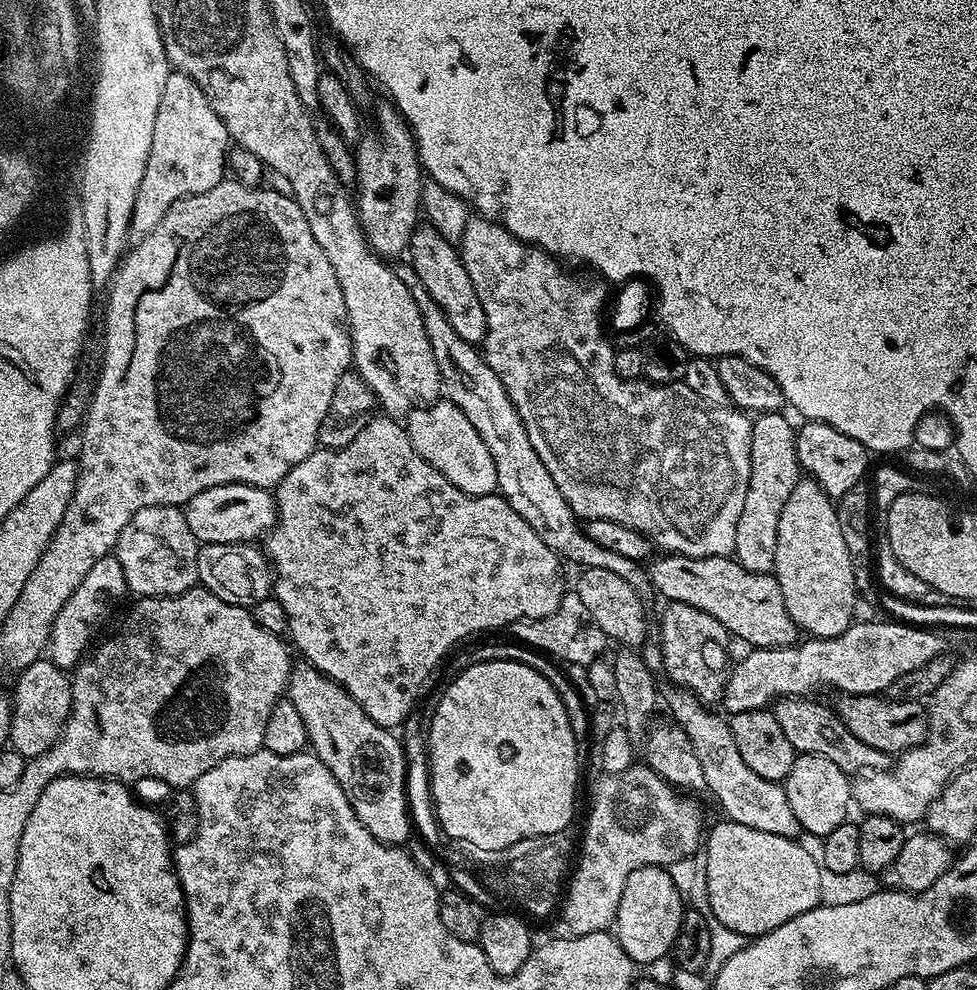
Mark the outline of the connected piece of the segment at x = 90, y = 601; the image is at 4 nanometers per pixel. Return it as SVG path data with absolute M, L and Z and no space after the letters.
M109 554L98 558L94 567L86 574L78 590L70 596L66 606L58 610L58 618L54 618L52 639L48 641L47 659L53 660L59 668L72 670L85 659L89 651L88 643L96 632L96 627L112 612L112 607L129 591L126 576L115 555Z

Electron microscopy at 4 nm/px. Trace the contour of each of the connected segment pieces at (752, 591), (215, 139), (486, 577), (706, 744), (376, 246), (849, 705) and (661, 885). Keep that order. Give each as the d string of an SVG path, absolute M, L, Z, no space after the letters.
M658 556L647 565L646 571L649 585L655 591L657 588L665 596L665 601L698 606L698 610L718 618L718 622L722 622L724 629L735 639L737 636L745 640L752 648L784 648L787 644L797 643L798 629L786 610L775 575L748 572L732 556Z
M169 71L166 86L162 86L162 102L158 102L158 114L154 118L154 142L150 142L146 174L142 174L138 198L134 198L131 239L138 241L150 234L180 200L214 190L214 186L222 183L226 178L229 148L226 126L218 114L214 114L203 90L186 74Z
M387 414L373 415L368 424L362 426L358 438L354 438L354 442L345 448L317 447L316 451L302 458L302 462L298 462L298 466L294 466L294 470L290 470L290 474L286 474L286 478L276 485L274 499L276 522L266 537L266 555L274 573L274 598L282 602L282 610L286 610L287 635L292 636L291 643L294 648L296 643L297 650L304 655L301 657L307 663L313 664L334 683L341 684L354 698L354 702L358 702L358 706L378 726L386 729L399 729L409 719L412 709L421 699L420 687L427 682L428 675L436 667L441 667L442 661L457 647L455 644L459 640L466 639L471 632L488 632L491 628L507 629L519 620L537 620L546 614L554 614L566 591L564 580L560 577L560 557L546 546L546 542L542 542L542 538L538 538L538 534L534 534L534 526L530 526L530 522L526 522L526 518L522 518L522 514L518 514L510 502L506 502L499 494L468 496L458 490L458 486L434 470L434 466L430 466L430 462L426 462L426 458L414 450L407 427L399 419Z
M672 691L676 692L668 696L668 708L672 711L669 712L671 719L680 724L682 730L686 730L694 746L694 754L698 754L698 762L702 762L702 774L707 791L712 791L716 795L721 810L725 812L723 815L729 821L753 827L754 830L791 838L799 837L802 829L798 818L794 818L794 810L790 810L783 783L762 778L746 766L742 756L738 754L729 721L719 711L712 712L716 710L704 704L690 691Z
M384 102L384 105L376 112L376 136L365 135L363 139L359 141L358 147L355 151L356 158L356 178L355 185L360 186L360 200L358 196L358 215L360 218L360 227L364 229L364 236L368 239L368 247L381 258L389 258L388 256L400 256L409 251L412 243L412 233L416 231L418 227L418 221L421 219L422 207L421 207L421 183L422 183L422 165L420 162L420 156L416 152L416 138L412 134L412 129L409 128L408 123L404 121L403 116L396 111L395 107L391 103Z
M884 694L874 696L839 697L838 711L846 730L866 742L866 746L874 746L874 750L889 754L899 754L918 746L928 736L928 714L925 705L919 700L894 700Z
M651 864L634 870L626 878L626 890L622 890L622 902L618 902L614 935L637 966L652 964L673 951L676 935L686 907L682 888L676 885L669 869Z

